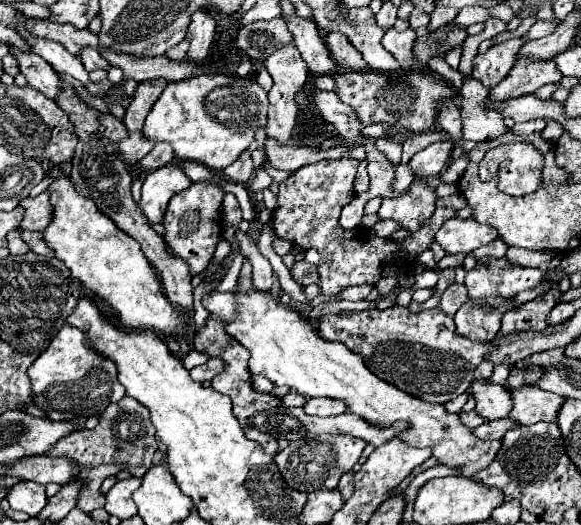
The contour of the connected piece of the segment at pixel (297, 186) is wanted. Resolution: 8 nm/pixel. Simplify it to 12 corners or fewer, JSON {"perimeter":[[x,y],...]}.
{"perimeter":[[357,161],[303,165],[279,185],[273,229],[321,261],[321,295],[375,285],[455,215],[437,207],[401,243],[339,225]]}

